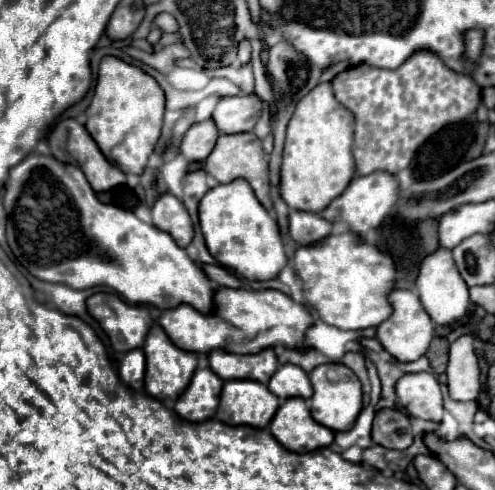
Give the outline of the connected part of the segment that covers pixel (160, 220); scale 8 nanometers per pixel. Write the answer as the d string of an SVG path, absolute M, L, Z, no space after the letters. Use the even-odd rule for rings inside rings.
M162 194L156 200L152 208L152 224L158 230L168 232L180 248L186 248L194 238L190 214L186 212L184 204L172 194Z

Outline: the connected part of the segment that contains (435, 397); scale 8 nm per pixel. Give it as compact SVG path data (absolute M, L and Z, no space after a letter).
M404 374L396 384L396 394L400 398L400 408L404 408L408 414L432 422L442 420L442 392L434 374Z

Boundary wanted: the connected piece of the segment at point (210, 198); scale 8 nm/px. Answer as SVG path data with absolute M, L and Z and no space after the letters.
M246 180L218 184L206 192L200 200L200 228L216 262L248 280L272 280L288 262L276 220L258 202Z

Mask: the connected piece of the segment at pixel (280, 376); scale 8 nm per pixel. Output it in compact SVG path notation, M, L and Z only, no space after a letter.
M284 364L276 370L276 374L270 378L268 388L280 398L292 398L292 396L300 396L300 398L310 398L312 396L312 384L308 380L308 374L298 368L296 364Z

